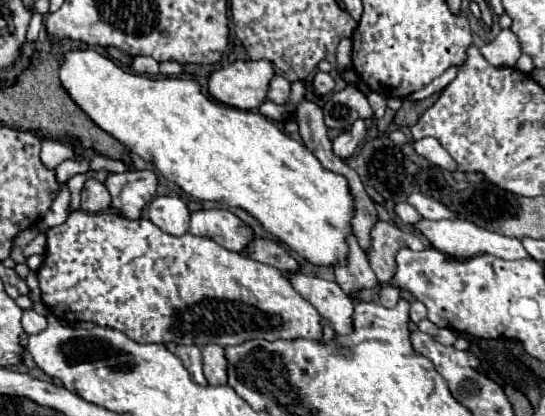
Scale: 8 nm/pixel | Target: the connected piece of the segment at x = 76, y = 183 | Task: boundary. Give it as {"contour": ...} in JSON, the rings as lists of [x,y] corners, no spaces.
{"contour":[[[89,170],[89,172],[81,172],[81,174],[75,174],[73,178],[69,178],[67,186],[71,190],[71,210],[77,210],[79,208],[79,200],[81,200],[81,188],[85,184],[85,180],[89,180],[91,176],[95,176],[95,170]]]}

